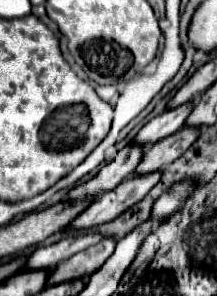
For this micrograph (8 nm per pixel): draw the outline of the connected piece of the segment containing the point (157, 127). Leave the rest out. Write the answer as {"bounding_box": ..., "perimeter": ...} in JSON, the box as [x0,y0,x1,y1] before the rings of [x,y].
{"bounding_box":[133,101,195,145],"perimeter":[[[187,101],[187,103],[183,103],[183,105],[179,105],[179,107],[171,109],[171,111],[161,113],[159,117],[151,119],[151,121],[137,133],[137,137],[135,137],[133,141],[135,141],[135,143],[153,145],[153,143],[157,143],[159,139],[163,139],[163,137],[175,133],[175,131],[181,129],[183,123],[187,121],[189,113],[193,111],[193,103],[195,103],[195,101]]]}

